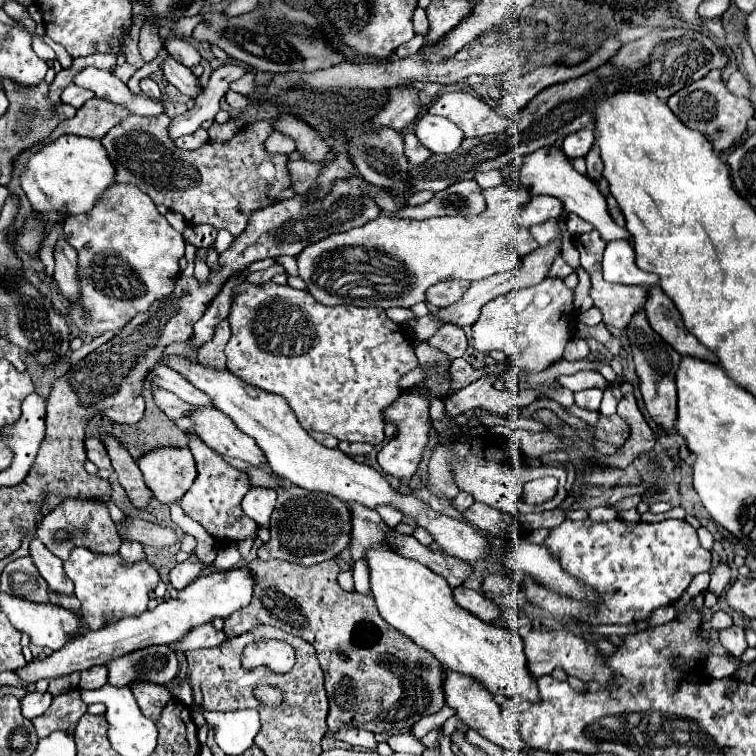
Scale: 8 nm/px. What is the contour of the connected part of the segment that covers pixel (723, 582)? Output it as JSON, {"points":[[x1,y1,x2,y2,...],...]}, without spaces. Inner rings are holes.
{"points":[[719,562,719,566,711,572,711,584,709,584,709,592,715,592,717,596,721,596,729,584,729,578,731,578,731,570,729,570,729,564,725,562]]}

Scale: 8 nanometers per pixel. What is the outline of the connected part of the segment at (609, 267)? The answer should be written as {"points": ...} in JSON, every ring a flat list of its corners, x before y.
{"points":[[629,240,607,242,607,248,603,252,603,278,607,282,631,286,655,286,659,282,655,274,649,274,635,266,635,252]]}

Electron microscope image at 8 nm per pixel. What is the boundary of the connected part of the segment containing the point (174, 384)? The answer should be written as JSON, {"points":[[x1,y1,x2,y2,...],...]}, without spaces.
{"points":[[161,362,155,364,155,368,151,368,147,380,149,380,155,388,169,390,169,392,177,394,181,400,189,402,189,404,197,404,197,406,201,406,201,404,203,404,203,406,213,406,211,400,209,400,203,392,195,390,195,388,193,388,187,380,183,380,175,370,171,370,169,366,165,366,165,364,161,364]]}

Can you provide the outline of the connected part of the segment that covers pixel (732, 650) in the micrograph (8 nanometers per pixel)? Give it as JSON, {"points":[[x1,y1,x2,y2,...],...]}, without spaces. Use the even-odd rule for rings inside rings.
{"points":[[731,626,727,630,721,630,719,632,719,638,721,638,721,644,729,650,729,654,733,656,741,656,745,650,747,650,747,640,745,640,745,632,741,626]]}

